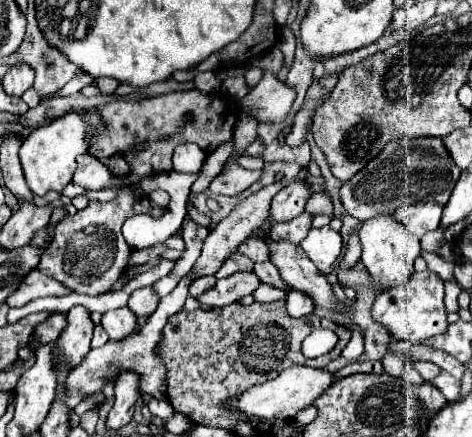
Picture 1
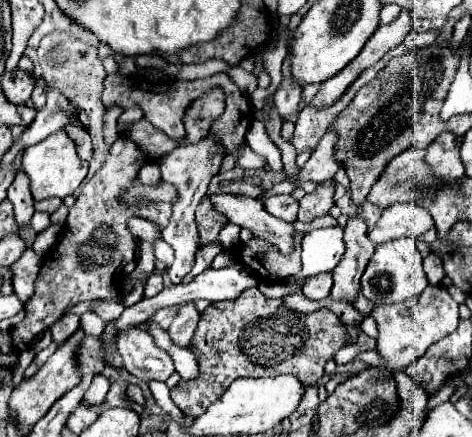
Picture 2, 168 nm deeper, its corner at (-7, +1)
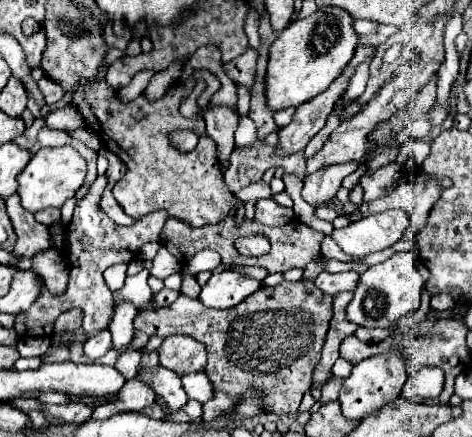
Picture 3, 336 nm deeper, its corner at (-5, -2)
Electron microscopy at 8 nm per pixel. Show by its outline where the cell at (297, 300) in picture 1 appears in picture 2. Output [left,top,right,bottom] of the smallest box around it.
[302,273,332,299]

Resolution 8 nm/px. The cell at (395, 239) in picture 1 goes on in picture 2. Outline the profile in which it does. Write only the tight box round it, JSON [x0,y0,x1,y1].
[362,237,428,305]

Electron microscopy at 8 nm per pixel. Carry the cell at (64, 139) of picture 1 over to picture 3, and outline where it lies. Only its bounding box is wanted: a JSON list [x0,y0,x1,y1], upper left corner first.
[18,146,86,212]

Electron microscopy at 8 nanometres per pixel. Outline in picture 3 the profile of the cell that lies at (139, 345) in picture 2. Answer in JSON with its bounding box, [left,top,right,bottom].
[138,364,188,410]

